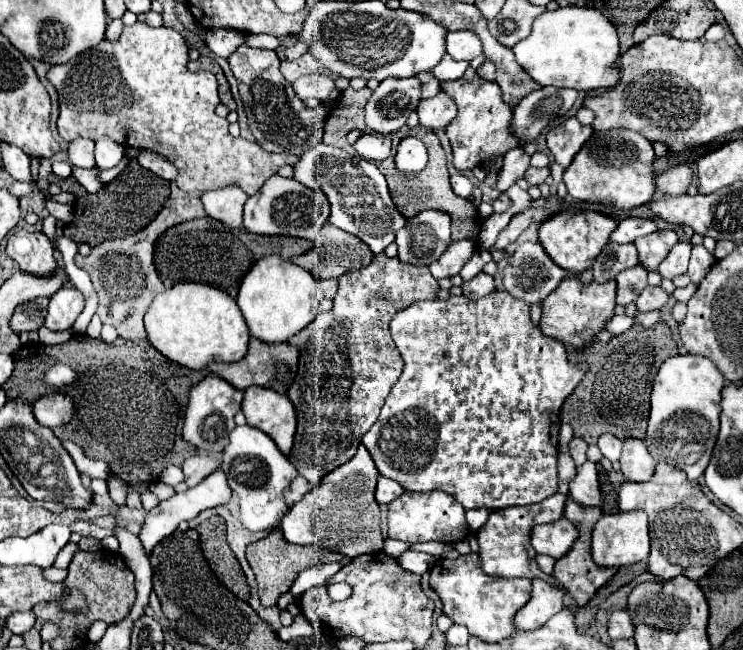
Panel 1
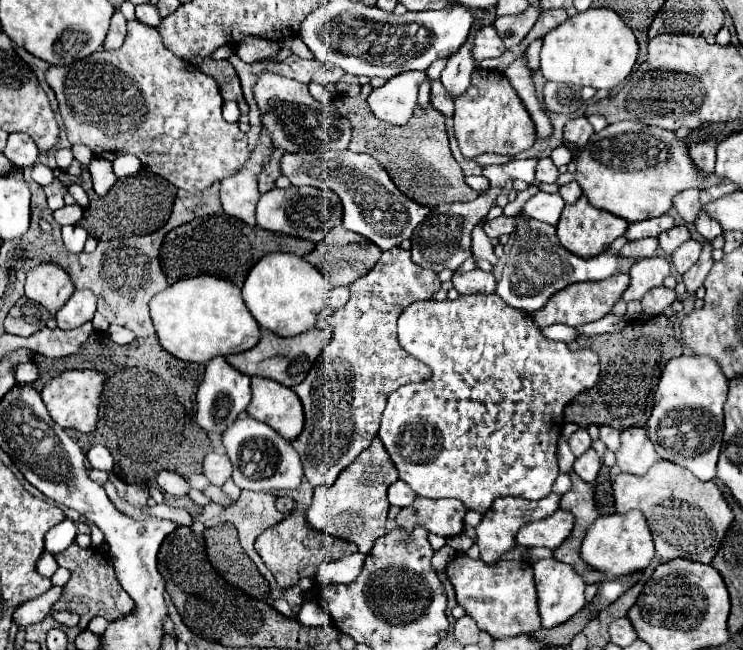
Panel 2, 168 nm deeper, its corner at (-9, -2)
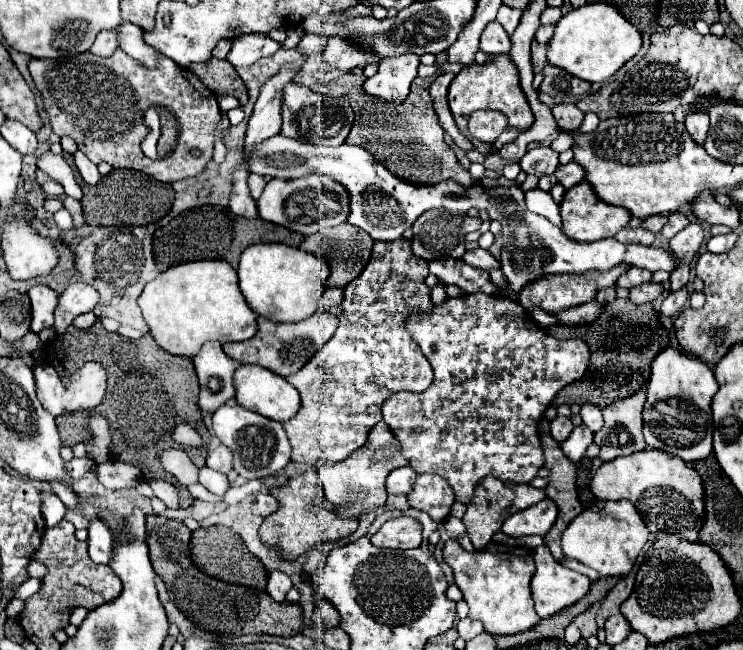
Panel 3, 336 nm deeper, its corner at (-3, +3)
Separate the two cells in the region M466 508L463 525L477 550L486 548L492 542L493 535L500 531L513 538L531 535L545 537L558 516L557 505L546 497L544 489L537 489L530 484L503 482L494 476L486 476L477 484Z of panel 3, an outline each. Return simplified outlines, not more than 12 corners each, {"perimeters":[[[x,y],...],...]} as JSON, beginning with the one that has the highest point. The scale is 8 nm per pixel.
{"perimeters":[[[486,476],[462,518],[475,549],[505,519],[538,504],[544,489]],[[545,497],[511,514],[500,531],[513,538],[545,537],[557,505]]]}

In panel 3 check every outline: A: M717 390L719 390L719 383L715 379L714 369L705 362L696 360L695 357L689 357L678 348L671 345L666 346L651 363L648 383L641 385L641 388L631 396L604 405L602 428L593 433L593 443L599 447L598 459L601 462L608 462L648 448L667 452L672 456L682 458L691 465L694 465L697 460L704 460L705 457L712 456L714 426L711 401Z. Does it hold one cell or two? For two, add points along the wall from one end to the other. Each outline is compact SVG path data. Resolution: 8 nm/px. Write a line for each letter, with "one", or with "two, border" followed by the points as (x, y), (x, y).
A: two, border (645, 384), (645, 399), (641, 410), (641, 417), (644, 440), (649, 447)

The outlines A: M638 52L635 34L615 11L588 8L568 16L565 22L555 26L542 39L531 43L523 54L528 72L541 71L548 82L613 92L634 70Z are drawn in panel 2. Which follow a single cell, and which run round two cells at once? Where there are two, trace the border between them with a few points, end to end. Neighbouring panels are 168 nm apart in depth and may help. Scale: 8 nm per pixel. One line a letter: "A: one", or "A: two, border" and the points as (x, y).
A: two, border (542, 39), (539, 46), (540, 70)

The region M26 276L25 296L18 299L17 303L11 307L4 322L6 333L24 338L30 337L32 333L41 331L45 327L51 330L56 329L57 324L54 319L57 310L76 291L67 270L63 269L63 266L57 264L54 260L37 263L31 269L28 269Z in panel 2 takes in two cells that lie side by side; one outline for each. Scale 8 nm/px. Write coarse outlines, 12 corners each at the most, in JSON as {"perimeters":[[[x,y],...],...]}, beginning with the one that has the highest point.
{"perimeters":[[[56,261],[28,269],[26,297],[51,312],[57,310],[73,295],[73,280]],[[23,296],[9,310],[5,332],[24,338],[45,328],[47,307]]]}

